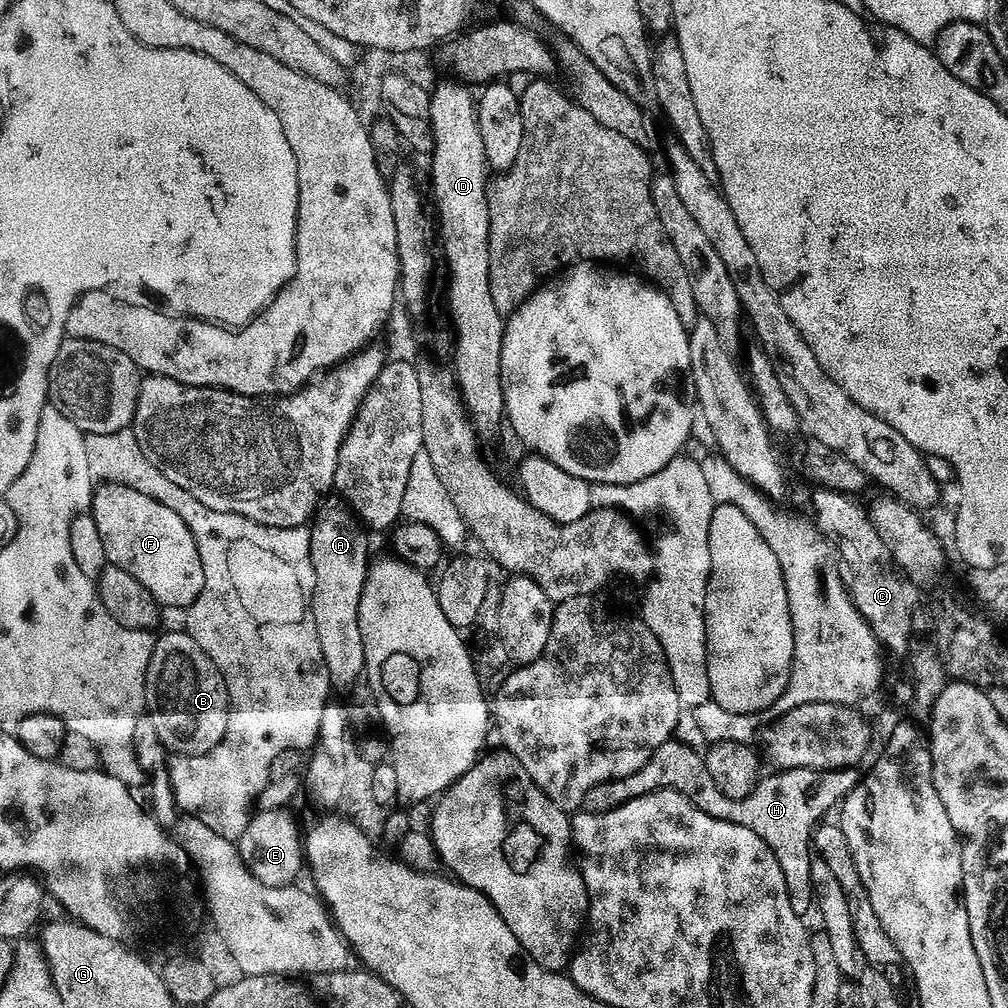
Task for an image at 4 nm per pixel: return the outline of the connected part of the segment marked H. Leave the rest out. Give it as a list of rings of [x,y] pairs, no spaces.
[[[786,768],[767,779],[761,779],[755,790],[741,798],[728,798],[720,808],[713,809],[713,815],[720,820],[728,820],[734,824],[746,826],[754,830],[775,850],[780,859],[780,864],[786,874],[788,889],[791,890],[792,905],[795,912],[806,916],[816,906],[816,885],[812,879],[812,842],[818,822],[832,809],[837,809],[847,797],[863,782],[864,776],[860,770],[849,768],[845,770],[816,770],[812,768]]]

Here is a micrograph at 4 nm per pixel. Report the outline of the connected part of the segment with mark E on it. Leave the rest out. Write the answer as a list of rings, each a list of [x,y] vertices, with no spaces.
[[[289,809],[259,811],[249,823],[244,836],[238,842],[240,855],[249,870],[268,887],[282,888],[295,885],[300,871],[306,868],[304,836]]]

